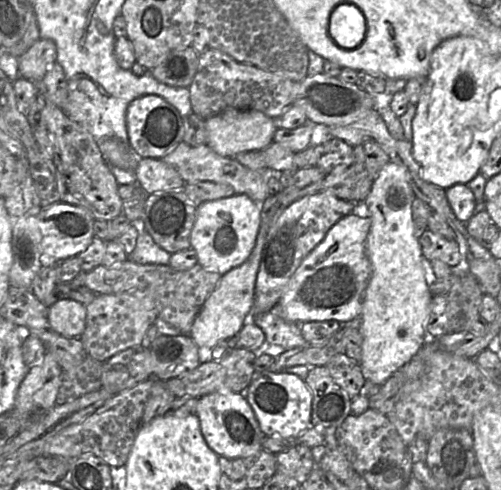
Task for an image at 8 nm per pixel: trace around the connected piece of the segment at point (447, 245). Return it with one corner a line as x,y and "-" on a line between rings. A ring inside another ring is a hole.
426,229
419,236
419,243
422,254
428,261
440,260
451,268
460,268
463,265
463,258
456,240
447,240

